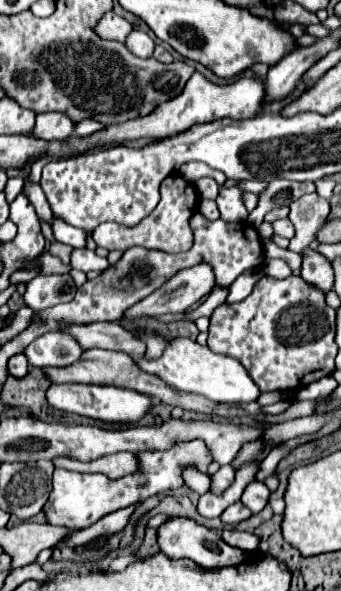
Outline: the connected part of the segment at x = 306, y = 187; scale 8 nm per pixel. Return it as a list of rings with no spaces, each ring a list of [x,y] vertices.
[[[276,178],[268,182],[266,190],[258,194],[258,206],[248,214],[246,222],[252,224],[252,228],[258,228],[270,210],[280,208],[292,200],[298,200],[302,194],[314,192],[314,190],[316,190],[314,182],[290,182],[290,180]]]

